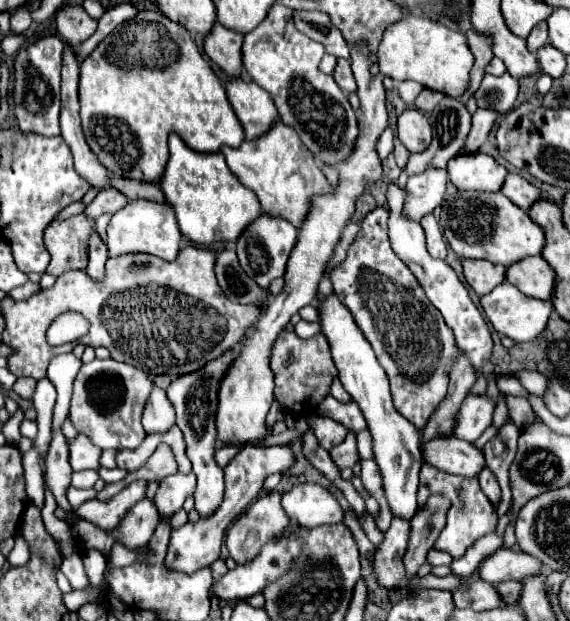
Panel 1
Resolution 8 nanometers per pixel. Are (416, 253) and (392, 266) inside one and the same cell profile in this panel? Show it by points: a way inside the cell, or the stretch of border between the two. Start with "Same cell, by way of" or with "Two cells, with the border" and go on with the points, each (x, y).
Two cells, with the border (387, 209), (389, 213), (387, 234), (392, 249), (416, 276), (418, 283), (420, 283), (425, 291), (426, 297), (441, 313), (448, 327)

